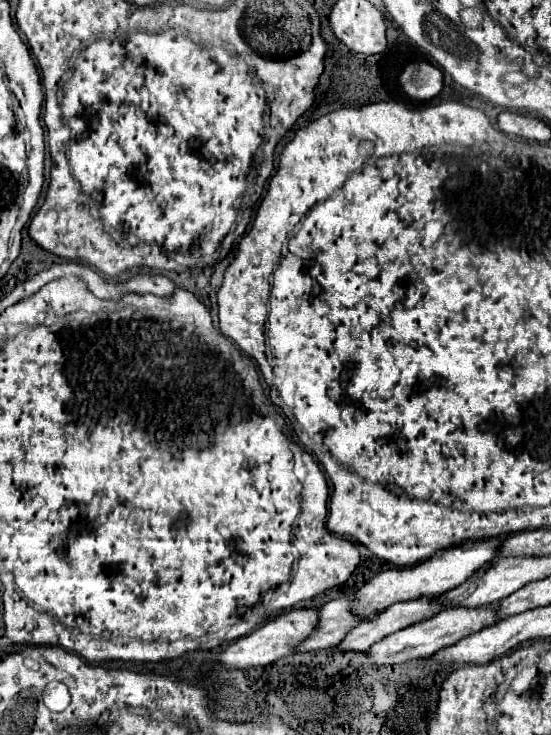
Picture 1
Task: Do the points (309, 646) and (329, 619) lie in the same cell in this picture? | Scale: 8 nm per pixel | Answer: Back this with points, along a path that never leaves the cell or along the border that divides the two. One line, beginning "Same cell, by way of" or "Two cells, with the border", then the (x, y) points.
Same cell, by way of (320, 633)

